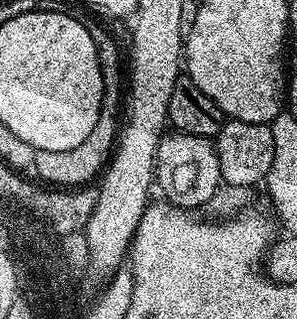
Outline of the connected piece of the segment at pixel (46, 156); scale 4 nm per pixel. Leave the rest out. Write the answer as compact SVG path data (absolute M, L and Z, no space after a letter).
M117 69L103 72L103 103L99 111L99 119L92 129L91 135L79 143L79 147L71 147L71 151L37 150L35 155L35 174L49 187L85 187L100 178L104 168L113 155L115 142L119 132L119 114L123 109L123 73Z

